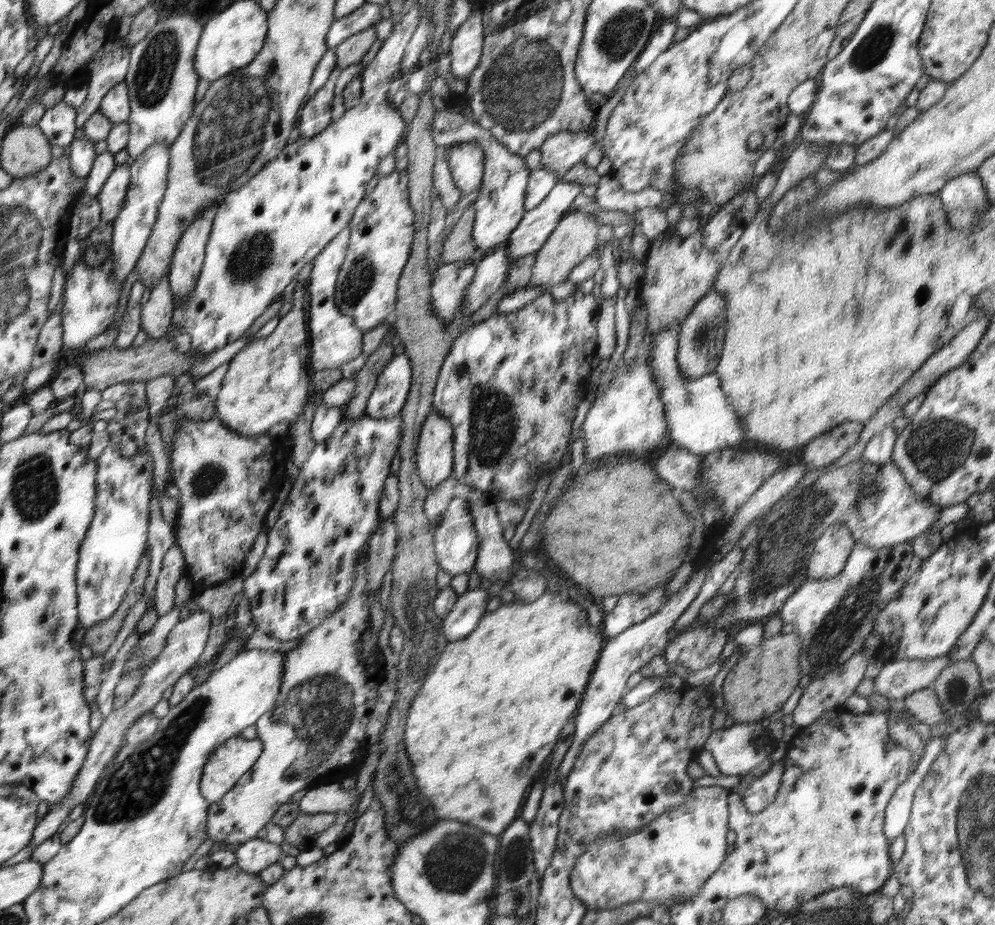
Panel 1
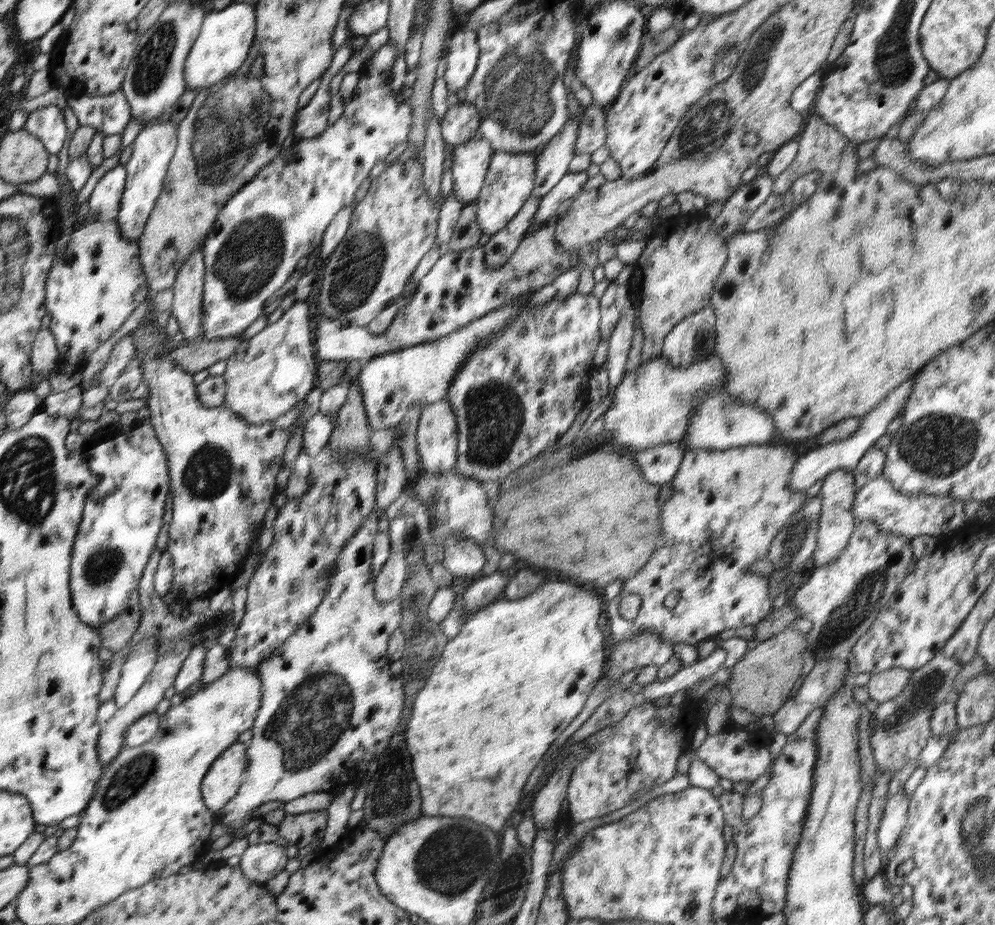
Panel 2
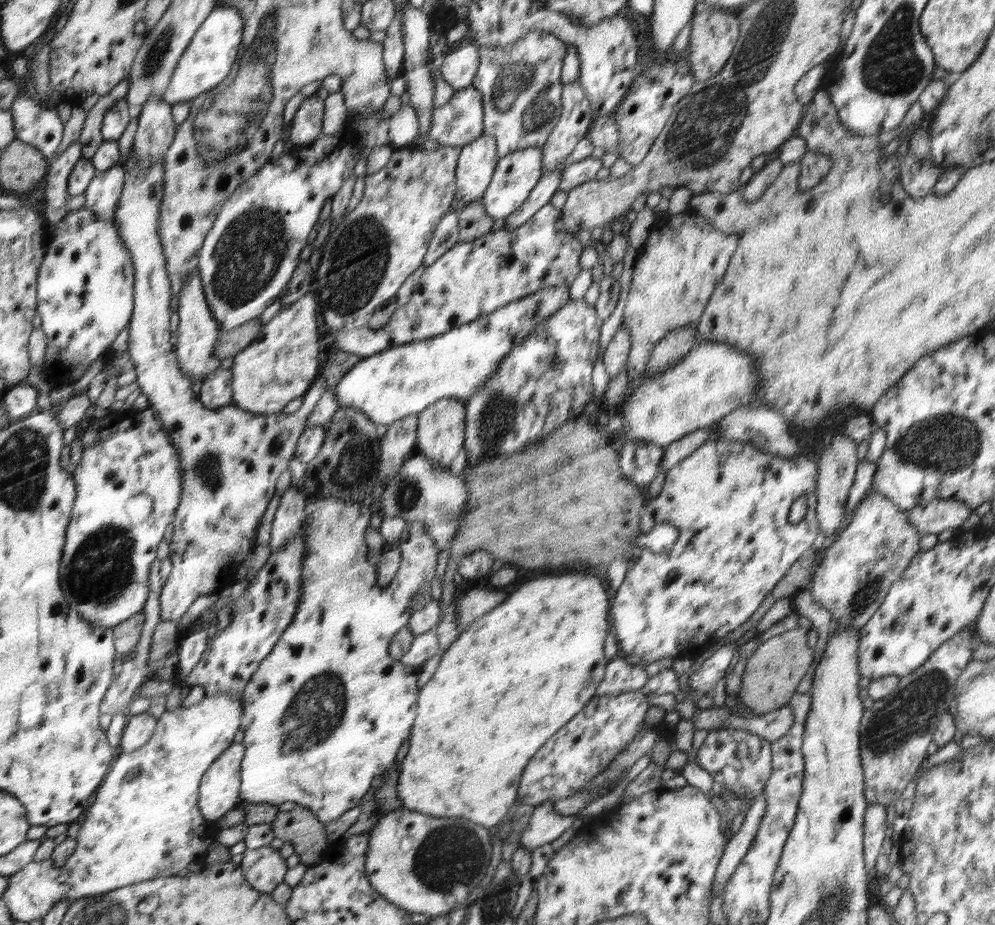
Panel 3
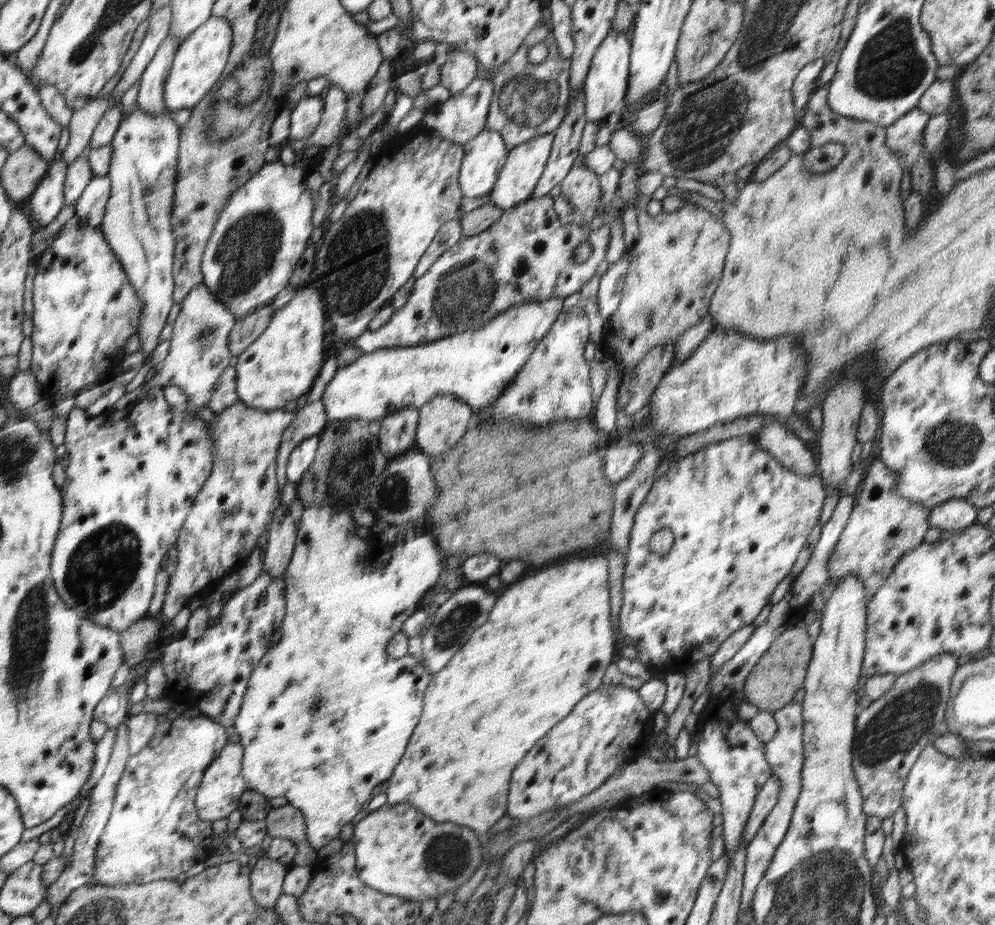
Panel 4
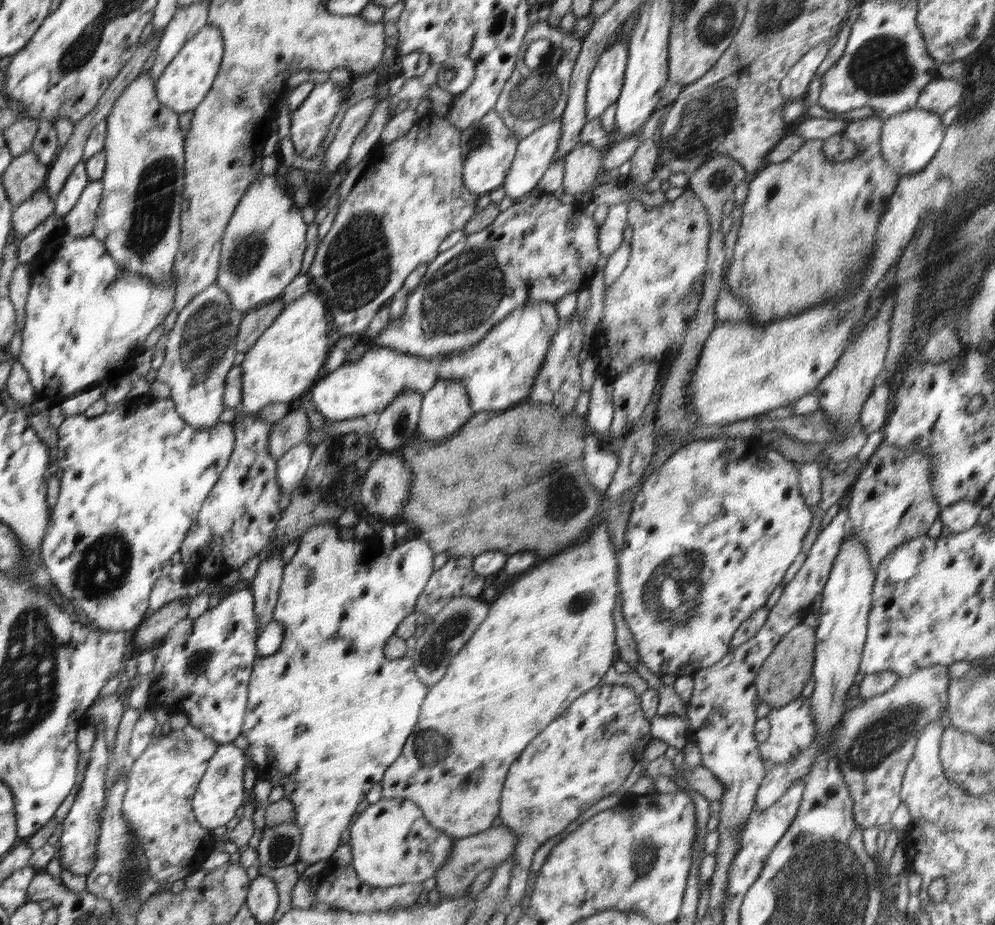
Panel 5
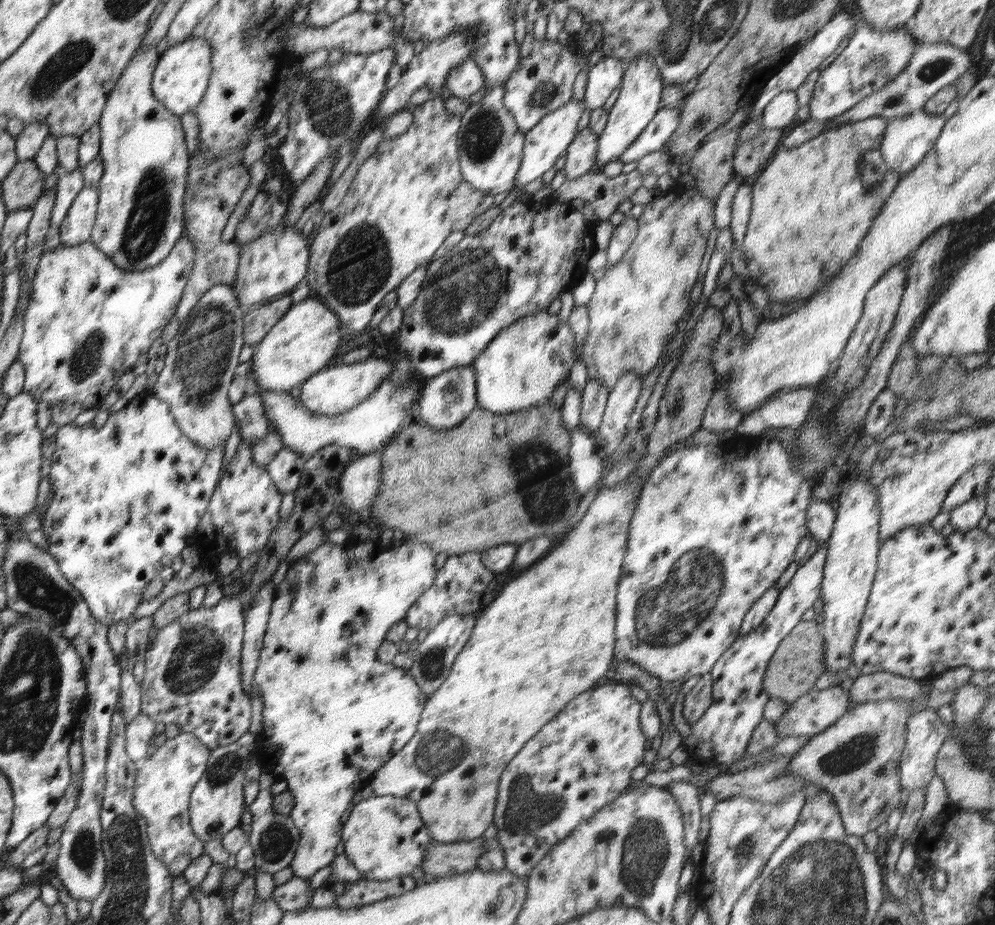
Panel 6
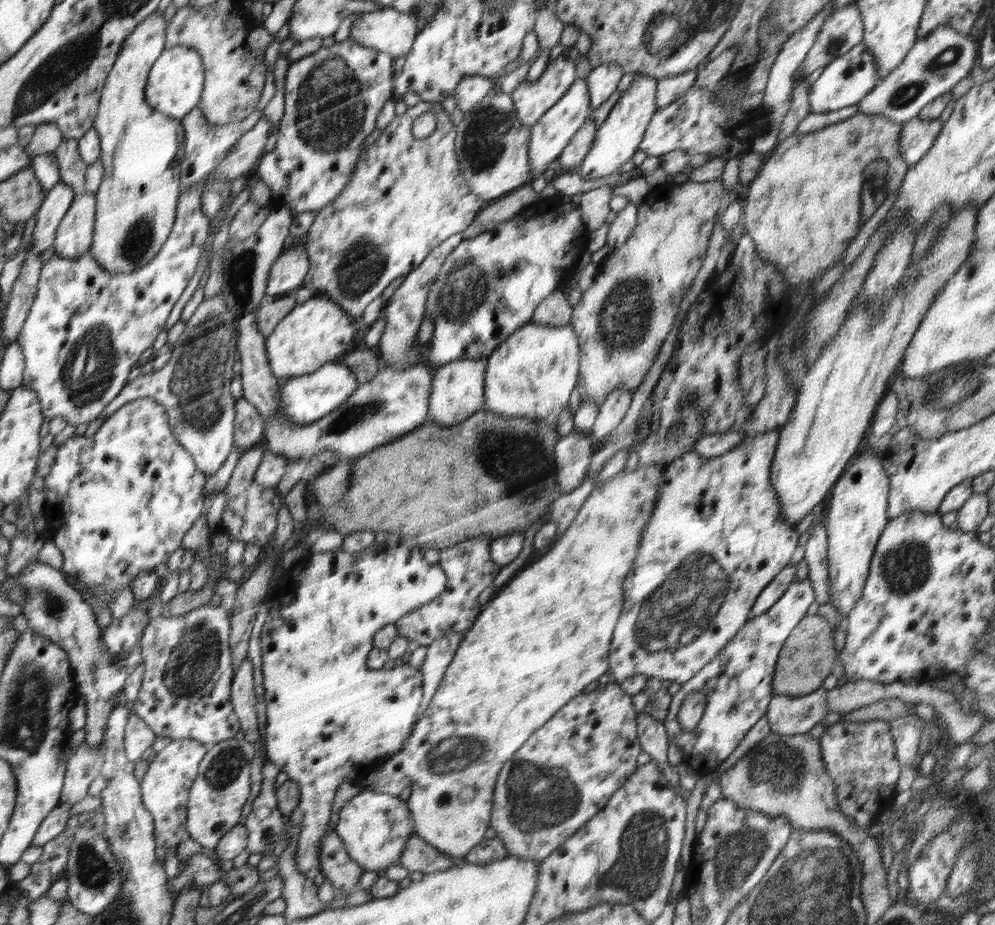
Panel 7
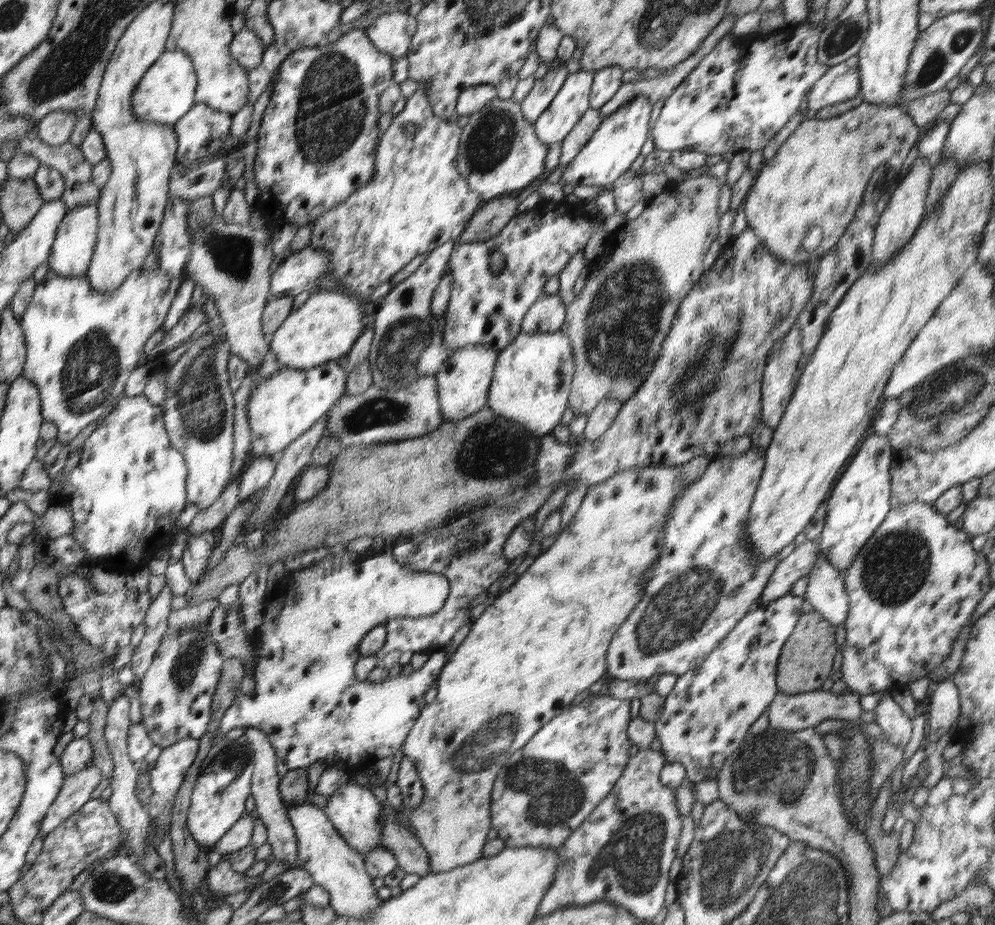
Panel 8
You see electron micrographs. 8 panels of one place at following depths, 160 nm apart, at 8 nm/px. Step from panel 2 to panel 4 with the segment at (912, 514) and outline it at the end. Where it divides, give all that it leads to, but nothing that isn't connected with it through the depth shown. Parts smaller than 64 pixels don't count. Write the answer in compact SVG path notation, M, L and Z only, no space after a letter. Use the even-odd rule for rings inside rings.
M952 499L931 508L929 528L955 531L968 528L977 522L979 508L965 499Z

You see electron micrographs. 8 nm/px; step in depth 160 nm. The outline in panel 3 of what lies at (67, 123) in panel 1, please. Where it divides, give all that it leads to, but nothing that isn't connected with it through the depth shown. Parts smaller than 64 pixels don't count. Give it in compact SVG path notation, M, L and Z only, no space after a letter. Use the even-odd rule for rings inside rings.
M20 91L9 112L14 118L16 139L37 147L49 162L55 162L65 127L57 111L45 110L38 101Z

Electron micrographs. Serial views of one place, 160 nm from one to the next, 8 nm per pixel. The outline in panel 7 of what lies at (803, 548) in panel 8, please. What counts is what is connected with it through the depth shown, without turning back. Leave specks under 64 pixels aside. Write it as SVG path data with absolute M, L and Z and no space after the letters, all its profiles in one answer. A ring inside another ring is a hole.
M788 563L784 570L766 586L766 589L762 590L756 603L754 603L754 607L750 610L749 619L764 614L786 593L788 587L795 582L796 568L797 564Z

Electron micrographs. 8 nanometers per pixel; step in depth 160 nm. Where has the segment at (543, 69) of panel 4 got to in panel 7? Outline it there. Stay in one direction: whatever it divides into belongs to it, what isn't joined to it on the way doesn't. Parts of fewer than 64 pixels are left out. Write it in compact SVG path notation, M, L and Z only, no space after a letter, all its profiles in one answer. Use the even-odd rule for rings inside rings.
M561 54L536 81L522 81L510 94L517 120L532 128L560 98L570 90L576 78L576 63Z

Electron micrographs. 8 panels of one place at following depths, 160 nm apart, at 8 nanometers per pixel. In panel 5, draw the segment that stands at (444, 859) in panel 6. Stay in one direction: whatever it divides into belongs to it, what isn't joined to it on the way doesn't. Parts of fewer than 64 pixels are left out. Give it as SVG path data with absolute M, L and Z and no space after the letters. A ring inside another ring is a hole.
M504 825L456 839L452 843L452 852L450 852L448 860L435 874L436 886L441 896L453 897L454 895L466 894L468 887L480 872L487 868L497 867L502 861L506 861L514 854L517 842L517 834Z

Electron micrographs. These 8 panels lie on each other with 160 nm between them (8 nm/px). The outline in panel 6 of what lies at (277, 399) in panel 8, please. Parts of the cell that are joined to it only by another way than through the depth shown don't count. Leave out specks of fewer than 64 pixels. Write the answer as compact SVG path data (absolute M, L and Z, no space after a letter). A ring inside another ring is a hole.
M367 358L364 362L354 364L335 364L328 370L314 374L309 381L300 385L299 402L310 412L316 415L334 416L345 413L361 403L367 396L370 396L380 383L388 380L392 375L392 366L386 360L378 358Z

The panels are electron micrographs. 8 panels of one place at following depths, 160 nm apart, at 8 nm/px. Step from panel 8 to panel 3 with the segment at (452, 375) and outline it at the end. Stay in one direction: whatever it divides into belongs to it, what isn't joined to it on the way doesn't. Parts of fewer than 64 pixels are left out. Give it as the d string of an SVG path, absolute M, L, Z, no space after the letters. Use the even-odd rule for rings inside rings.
M443 398L430 404L417 420L416 445L435 465L448 468L454 457L462 450L465 441L465 403L455 398Z

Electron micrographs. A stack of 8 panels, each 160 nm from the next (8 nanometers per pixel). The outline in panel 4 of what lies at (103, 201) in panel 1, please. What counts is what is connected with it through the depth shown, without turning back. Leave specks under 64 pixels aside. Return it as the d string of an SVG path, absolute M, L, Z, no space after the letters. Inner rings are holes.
M107 175L93 177L86 185L80 200L75 204L75 215L81 219L82 227L98 227L105 215L105 206L111 191Z

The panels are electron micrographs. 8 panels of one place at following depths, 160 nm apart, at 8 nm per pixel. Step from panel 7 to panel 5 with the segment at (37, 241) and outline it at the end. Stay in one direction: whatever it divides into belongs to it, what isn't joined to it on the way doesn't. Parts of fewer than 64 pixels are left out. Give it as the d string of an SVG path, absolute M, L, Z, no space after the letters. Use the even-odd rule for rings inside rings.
M81 161L74 170L71 171L70 176L66 179L62 190L54 200L55 209L53 214L56 216L65 216L73 206L80 200L81 194L84 192L86 186L89 185L90 178L88 177L87 163Z

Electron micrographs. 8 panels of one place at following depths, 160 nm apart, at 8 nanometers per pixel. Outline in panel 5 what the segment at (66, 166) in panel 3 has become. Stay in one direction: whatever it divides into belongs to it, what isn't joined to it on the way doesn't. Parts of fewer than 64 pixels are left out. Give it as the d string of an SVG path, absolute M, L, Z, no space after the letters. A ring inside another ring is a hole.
M47 190L38 191L38 194L18 205L13 212L14 237L18 243L52 215L54 209L54 200L48 196Z

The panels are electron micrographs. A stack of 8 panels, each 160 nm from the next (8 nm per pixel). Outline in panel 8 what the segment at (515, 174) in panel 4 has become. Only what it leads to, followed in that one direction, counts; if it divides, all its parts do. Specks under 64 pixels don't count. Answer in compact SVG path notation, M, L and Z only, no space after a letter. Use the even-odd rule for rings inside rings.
M593 71L569 74L546 112L533 123L536 136L548 148L562 142L589 109Z

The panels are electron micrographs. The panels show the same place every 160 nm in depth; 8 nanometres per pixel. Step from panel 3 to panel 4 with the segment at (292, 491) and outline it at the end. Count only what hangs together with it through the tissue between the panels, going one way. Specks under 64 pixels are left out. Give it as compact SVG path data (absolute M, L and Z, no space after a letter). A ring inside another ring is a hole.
M289 507L278 509L270 526L267 546L264 549L263 570L272 576L274 581L282 579L290 562L297 537L294 519L290 516Z

